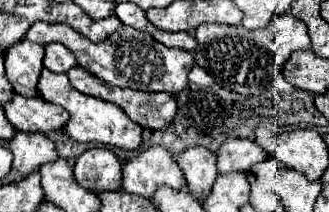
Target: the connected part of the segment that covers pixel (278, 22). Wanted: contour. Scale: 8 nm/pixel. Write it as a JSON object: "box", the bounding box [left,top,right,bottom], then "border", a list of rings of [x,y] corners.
{"box":[195,16,309,96],"border":[[[275,16],[269,26],[261,30],[247,30],[245,26],[223,26],[223,24],[201,24],[195,30],[195,40],[199,42],[195,48],[195,62],[215,78],[215,82],[223,88],[229,88],[237,94],[255,96],[261,94],[269,80],[269,54],[277,66],[283,66],[285,60],[295,50],[309,50],[309,34],[301,20],[295,16]]]}

